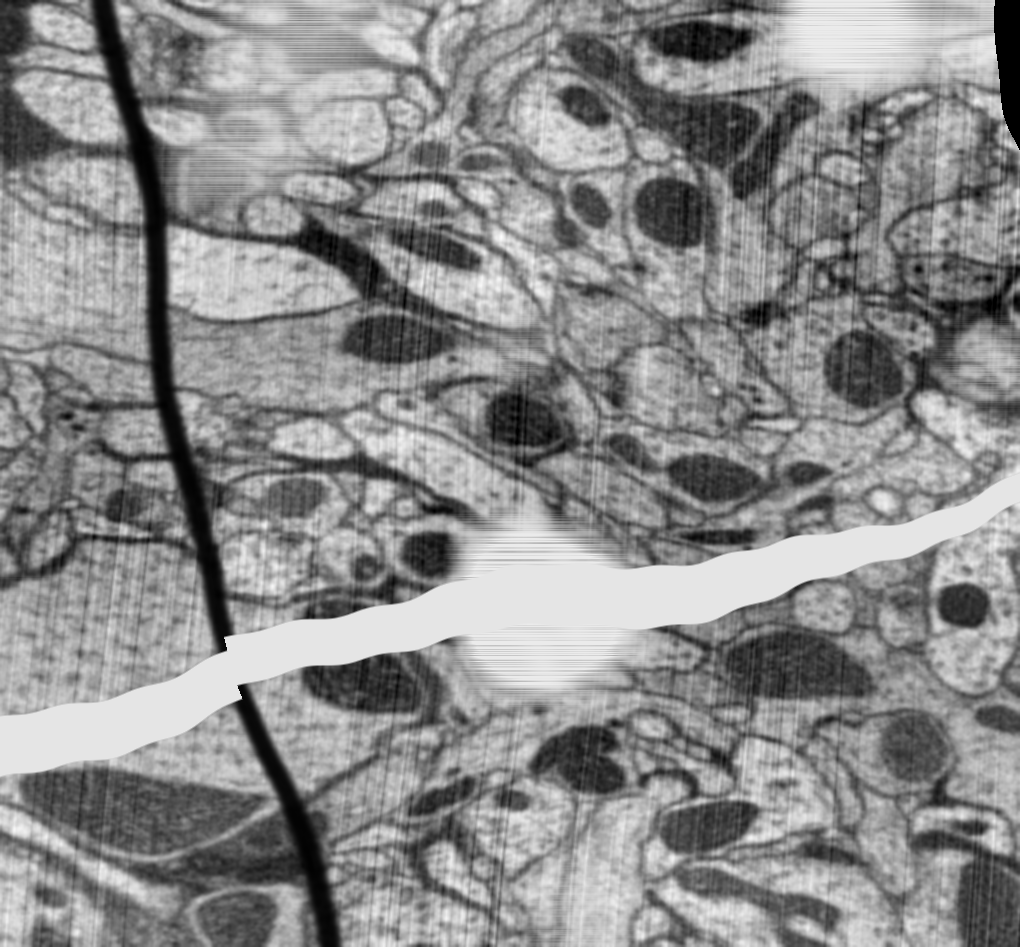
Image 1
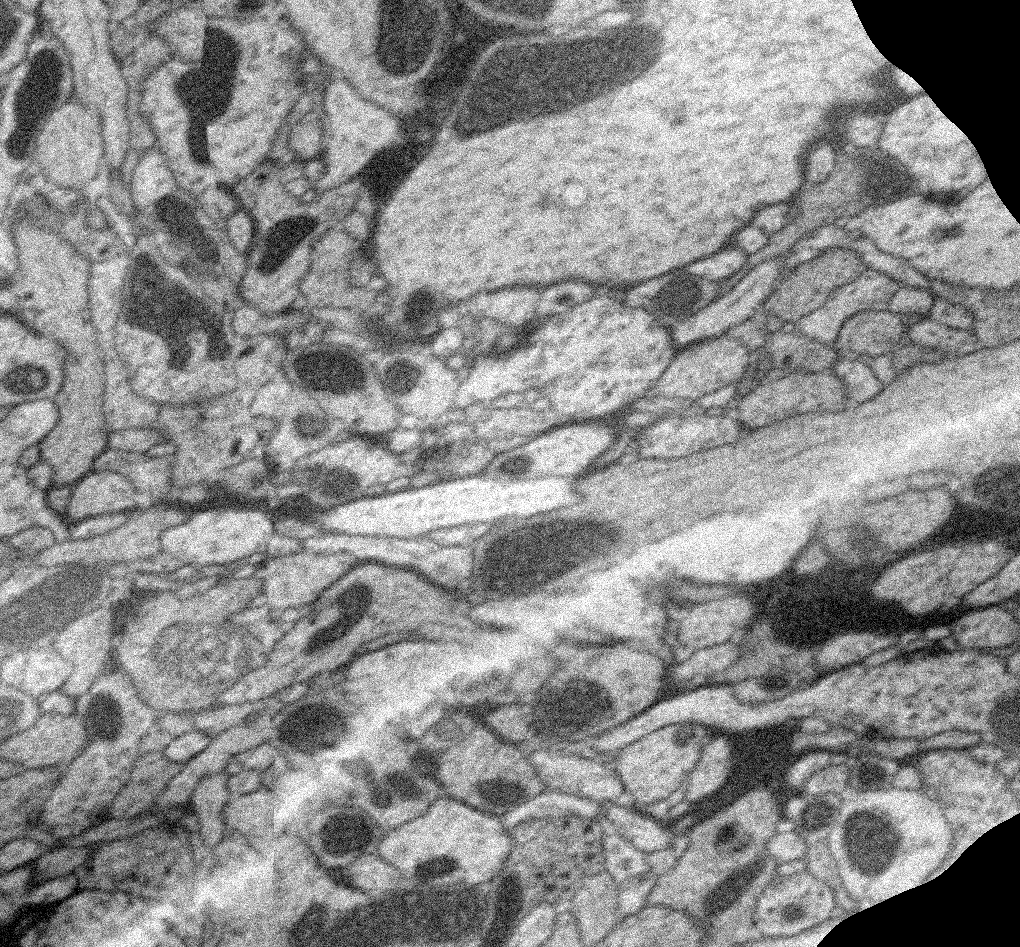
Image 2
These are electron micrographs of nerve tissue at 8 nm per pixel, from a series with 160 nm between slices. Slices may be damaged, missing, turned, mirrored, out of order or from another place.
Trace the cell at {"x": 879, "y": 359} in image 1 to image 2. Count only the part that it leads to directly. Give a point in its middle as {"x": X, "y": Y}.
{"x": 160, "y": 861}

